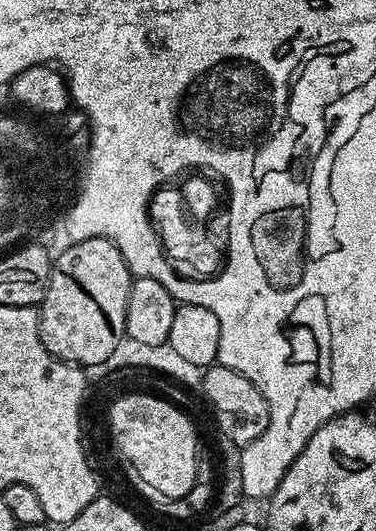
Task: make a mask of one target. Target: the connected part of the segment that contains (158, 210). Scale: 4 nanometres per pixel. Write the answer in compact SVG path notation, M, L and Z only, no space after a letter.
M188 176L184 180L181 186L165 184L151 195L148 217L156 228L156 237L164 247L165 255L173 263L181 267L189 266L193 275L212 276L222 265L222 250L208 239L208 234L204 231L204 221L216 210L216 190L211 186L213 183L204 176Z

